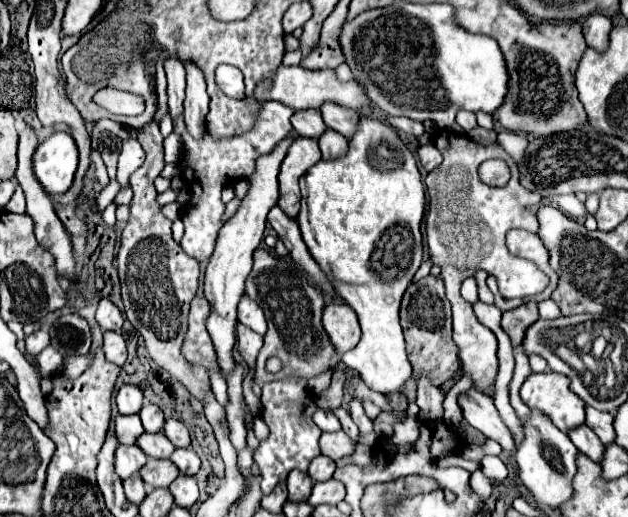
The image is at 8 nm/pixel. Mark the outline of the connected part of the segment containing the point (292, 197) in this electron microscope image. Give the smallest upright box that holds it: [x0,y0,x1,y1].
[277,137,321,219]

